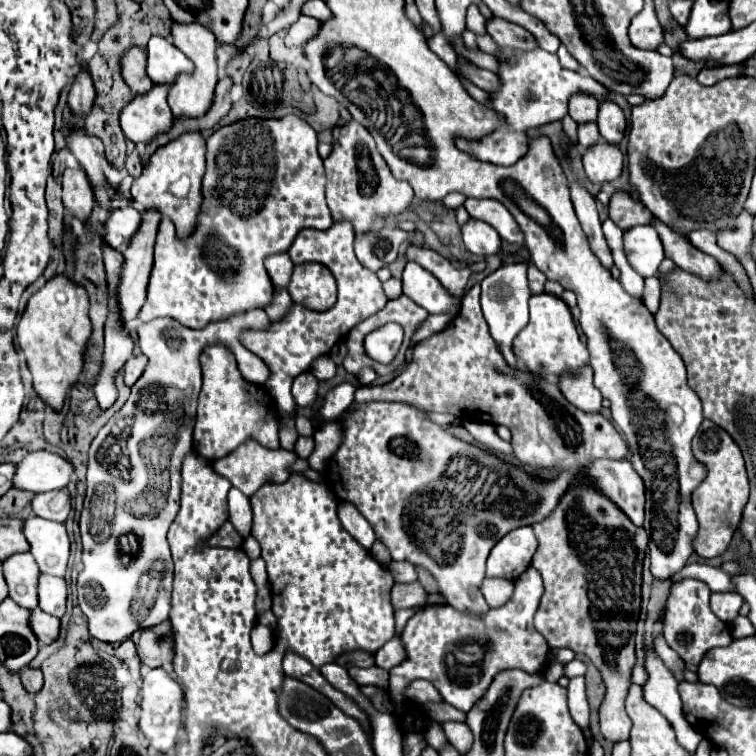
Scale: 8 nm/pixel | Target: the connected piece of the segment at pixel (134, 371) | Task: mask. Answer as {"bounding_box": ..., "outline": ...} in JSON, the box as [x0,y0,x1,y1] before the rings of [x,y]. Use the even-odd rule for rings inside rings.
{"bounding_box":[124,354,146,386],"outline":[[[138,354],[138,356],[132,356],[132,358],[128,358],[128,362],[126,362],[126,366],[124,366],[124,382],[126,382],[126,386],[132,386],[140,376],[142,376],[142,372],[144,372],[144,368],[146,368],[146,356],[142,356],[142,354]]]}

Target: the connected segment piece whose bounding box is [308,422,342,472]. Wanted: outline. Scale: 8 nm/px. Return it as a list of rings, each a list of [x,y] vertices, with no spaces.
[[[326,422],[316,434],[314,434],[314,452],[308,458],[308,464],[312,470],[322,472],[324,464],[332,458],[332,454],[336,452],[336,448],[340,446],[340,436],[342,430],[340,426],[336,426],[336,422]]]

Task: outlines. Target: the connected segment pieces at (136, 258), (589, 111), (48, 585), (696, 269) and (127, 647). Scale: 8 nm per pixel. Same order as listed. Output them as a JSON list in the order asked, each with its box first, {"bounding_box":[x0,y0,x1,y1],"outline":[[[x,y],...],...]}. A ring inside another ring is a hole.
[{"bounding_box":[116,210,160,326],"outline":[[[146,210],[142,212],[142,222],[140,222],[140,230],[136,230],[136,234],[132,236],[132,242],[128,244],[128,248],[122,252],[124,254],[124,270],[120,272],[120,286],[116,288],[116,296],[118,296],[118,314],[120,314],[120,322],[126,326],[130,320],[134,320],[144,304],[146,298],[146,286],[148,286],[148,278],[150,278],[150,270],[152,270],[152,262],[154,262],[154,240],[156,240],[156,230],[160,224],[160,214],[158,210]]]},{"bounding_box":[568,94,598,124],"outline":[[[574,94],[568,100],[568,114],[578,124],[592,122],[596,120],[596,114],[598,114],[598,100],[590,94]]]},{"bounding_box":[38,574,66,618],"outline":[[[40,574],[38,576],[38,606],[56,616],[62,618],[66,612],[66,582],[58,576]]]},{"bounding_box":[650,218,720,278],"outline":[[[652,218],[650,226],[654,226],[656,232],[660,234],[664,254],[668,258],[672,258],[672,262],[676,262],[678,268],[692,272],[692,274],[698,274],[702,278],[718,278],[720,276],[720,264],[712,256],[696,250],[684,236],[670,230],[658,218]]]},{"bounding_box":[116,640,140,670],"outline":[[[132,640],[122,642],[116,650],[116,656],[128,666],[128,670],[140,670],[140,658],[136,654],[136,646],[134,646]]]}]

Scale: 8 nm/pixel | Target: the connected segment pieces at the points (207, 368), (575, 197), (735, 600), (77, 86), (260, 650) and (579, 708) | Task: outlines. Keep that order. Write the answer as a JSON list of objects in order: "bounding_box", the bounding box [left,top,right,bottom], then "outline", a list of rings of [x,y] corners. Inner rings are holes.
[{"bounding_box":[194,344,278,462],"outline":[[[224,344],[206,346],[200,356],[202,364],[202,392],[198,398],[198,416],[194,426],[194,452],[214,462],[248,438],[256,438],[266,448],[278,448],[278,412],[272,406],[272,398],[262,386],[250,384],[240,376],[234,354]]]},{"bounding_box":[570,180,614,268],"outline":[[[576,180],[570,182],[570,198],[572,198],[572,204],[586,236],[588,236],[588,242],[592,252],[598,256],[598,260],[606,266],[606,268],[612,268],[614,262],[612,262],[612,254],[610,254],[610,248],[604,240],[604,234],[602,234],[602,226],[600,226],[600,220],[598,220],[598,210],[596,206],[596,199]]]},{"bounding_box":[710,592,744,624],"outline":[[[734,592],[712,594],[712,598],[710,598],[710,606],[712,606],[714,614],[726,624],[730,624],[738,616],[738,610],[740,610],[742,602],[744,600],[740,598],[740,594],[734,594]]]},{"bounding_box":[68,68,94,116],"outline":[[[82,68],[76,78],[74,78],[74,84],[70,88],[70,94],[68,94],[68,104],[70,104],[70,110],[76,114],[76,116],[86,116],[92,108],[92,102],[94,102],[94,86],[92,86],[92,76],[88,74],[88,68]]]},{"bounding_box":[252,624,274,656],"outline":[[[256,624],[252,630],[252,646],[254,646],[256,654],[260,654],[260,656],[268,654],[268,650],[274,648],[274,634],[266,626]]]},{"bounding_box":[568,678,590,728],"outline":[[[570,678],[568,684],[568,710],[572,720],[580,726],[580,728],[588,728],[590,722],[590,706],[588,706],[588,698],[586,698],[586,684],[584,678]]]}]

